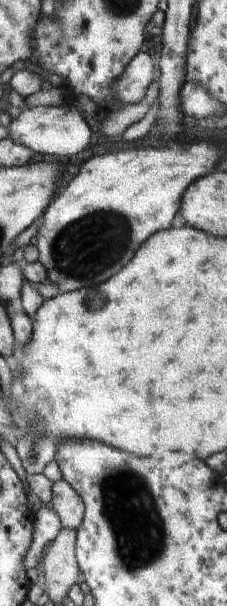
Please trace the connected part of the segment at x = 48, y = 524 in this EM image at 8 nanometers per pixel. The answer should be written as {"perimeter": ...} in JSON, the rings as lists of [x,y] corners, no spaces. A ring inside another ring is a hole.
{"perimeter":[[[52,503],[39,509],[38,530],[34,530],[34,550],[30,550],[30,558],[26,558],[26,566],[35,568],[39,565],[43,548],[50,541],[54,541],[62,529],[60,517],[56,514]]]}

